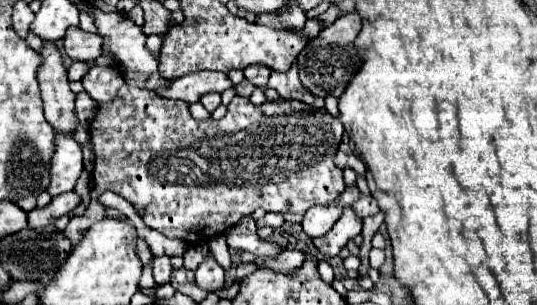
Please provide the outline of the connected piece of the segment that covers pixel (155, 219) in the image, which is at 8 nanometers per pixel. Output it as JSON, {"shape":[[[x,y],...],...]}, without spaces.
{"shape":[[[124,84],[114,102],[108,106],[98,106],[92,120],[92,144],[96,158],[90,204],[82,216],[70,218],[64,236],[74,248],[84,238],[84,232],[92,228],[92,224],[108,218],[106,206],[98,200],[106,190],[112,190],[128,200],[148,228],[188,244],[200,240],[208,242],[212,236],[224,234],[226,228],[236,226],[244,216],[252,216],[256,208],[278,212],[288,222],[300,222],[310,206],[332,204],[346,188],[342,170],[332,162],[342,134],[344,126],[338,118],[296,100],[276,100],[256,106],[248,98],[234,96],[222,120],[198,122],[192,118],[186,102],[166,100],[152,90]]]}

